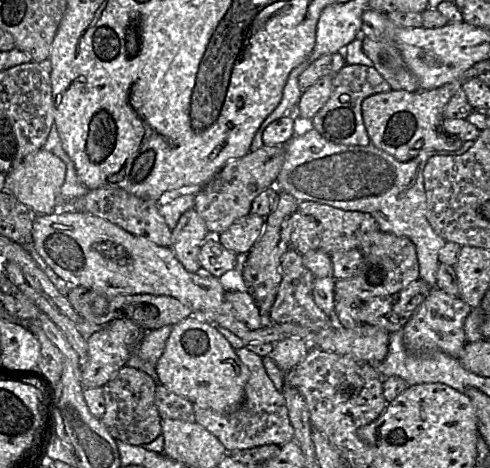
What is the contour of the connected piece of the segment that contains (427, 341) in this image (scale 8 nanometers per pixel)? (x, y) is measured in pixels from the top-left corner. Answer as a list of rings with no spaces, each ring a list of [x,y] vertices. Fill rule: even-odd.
[[[433,288],[427,299],[402,328],[406,350],[439,349],[454,358],[459,358],[467,343],[464,321],[472,309],[460,296],[451,296],[438,288]]]

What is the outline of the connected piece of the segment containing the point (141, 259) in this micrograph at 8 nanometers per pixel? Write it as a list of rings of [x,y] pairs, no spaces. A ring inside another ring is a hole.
[[[57,210],[53,214],[37,215],[32,228],[33,245],[46,264],[64,281],[74,287],[84,287],[108,296],[150,294],[169,296],[191,308],[194,316],[210,317],[220,327],[238,336],[245,345],[254,343],[251,330],[236,320],[232,314],[221,312],[226,289],[219,278],[205,272],[187,271],[175,256],[171,247],[158,246],[154,242],[133,235],[108,220],[74,210]]]

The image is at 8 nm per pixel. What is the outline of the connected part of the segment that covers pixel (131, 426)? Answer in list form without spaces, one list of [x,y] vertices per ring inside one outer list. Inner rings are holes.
[[[125,365],[102,388],[105,413],[100,421],[116,441],[143,446],[161,435],[162,419],[155,405],[156,384],[148,374]]]

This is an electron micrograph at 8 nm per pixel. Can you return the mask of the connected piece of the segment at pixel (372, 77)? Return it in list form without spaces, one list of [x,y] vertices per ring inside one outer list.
[[[360,64],[344,65],[333,78],[333,91],[323,107],[311,119],[312,125],[325,139],[336,144],[347,146],[366,146],[371,143],[364,125],[361,105],[363,100],[373,94],[393,90],[389,83],[372,66]]]

